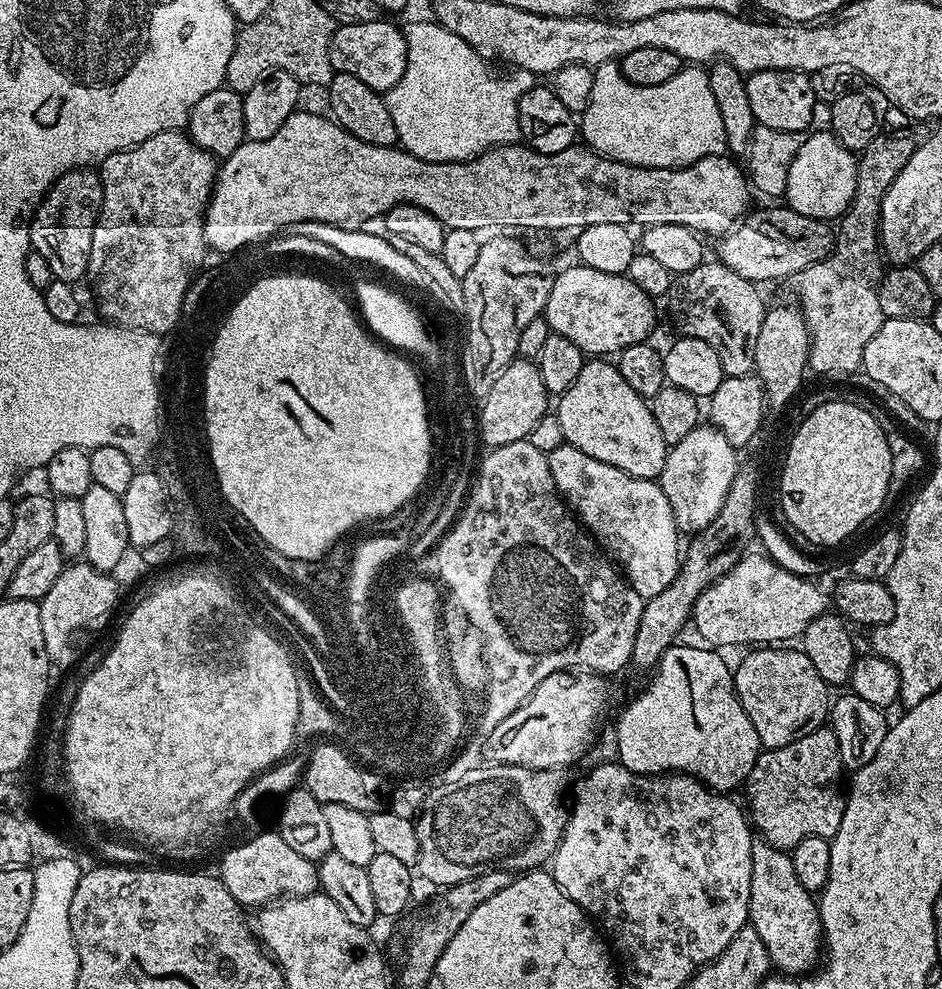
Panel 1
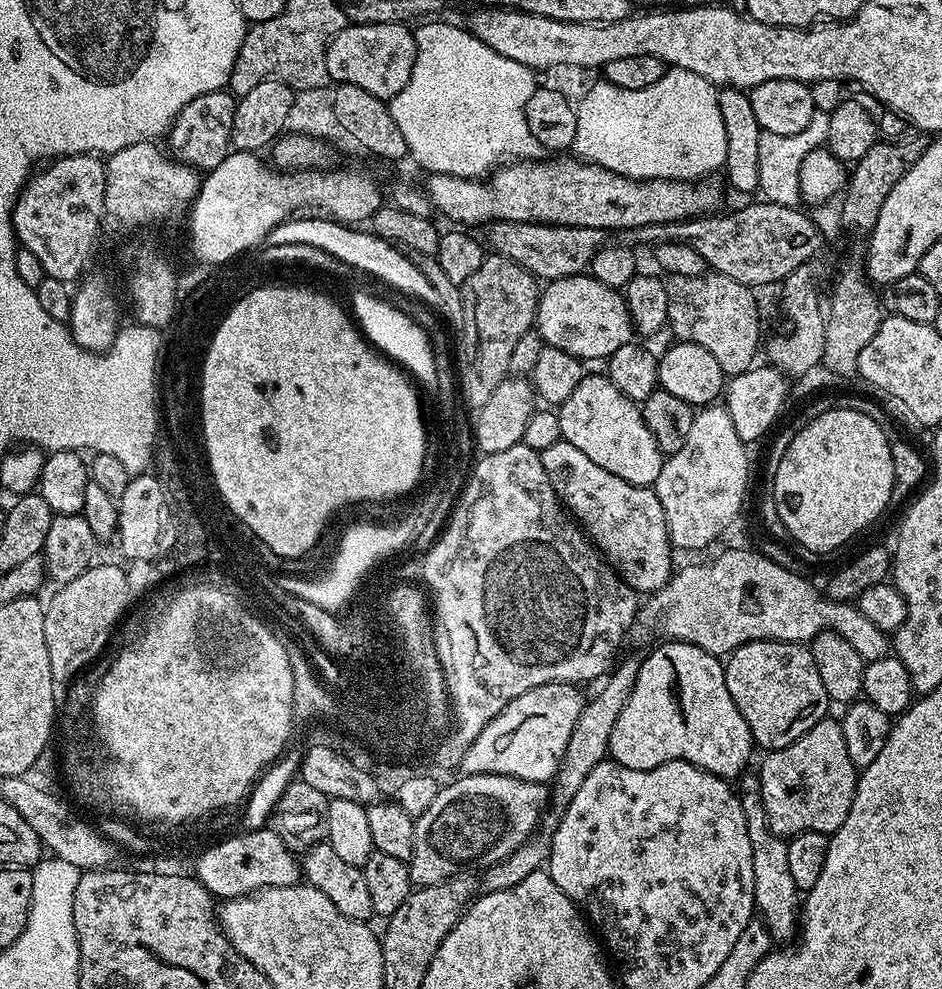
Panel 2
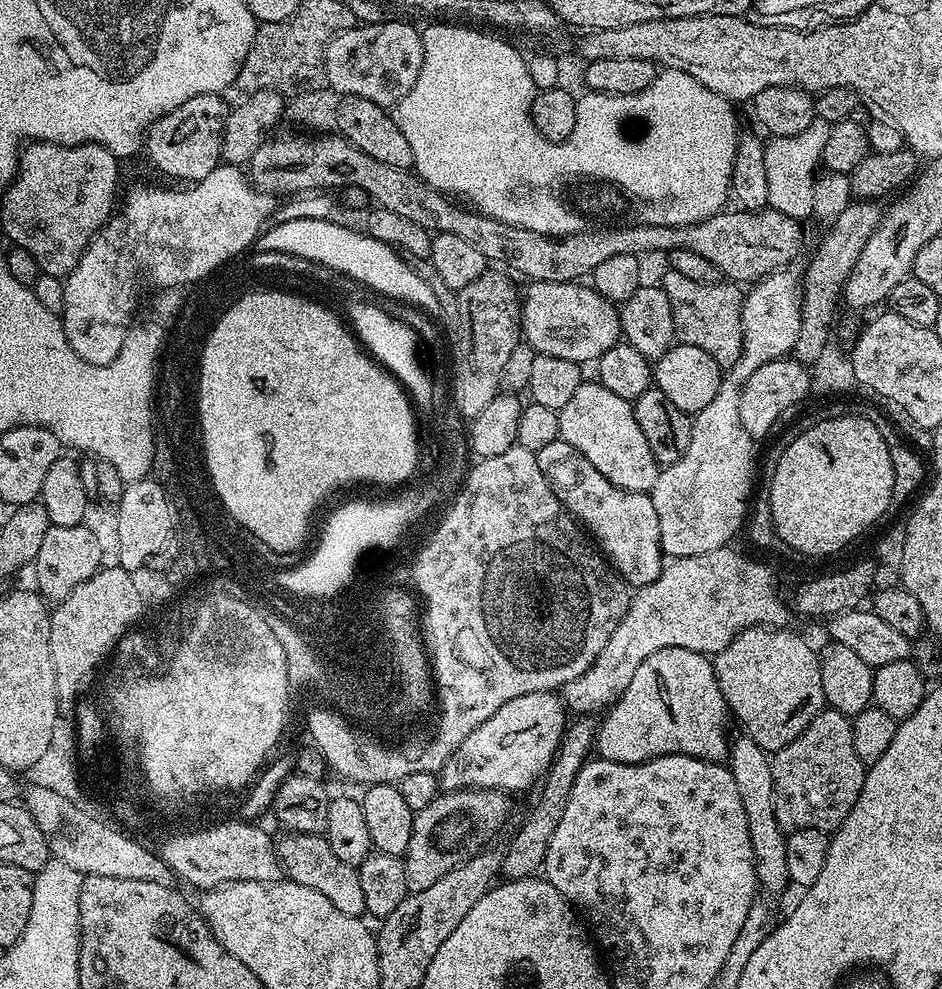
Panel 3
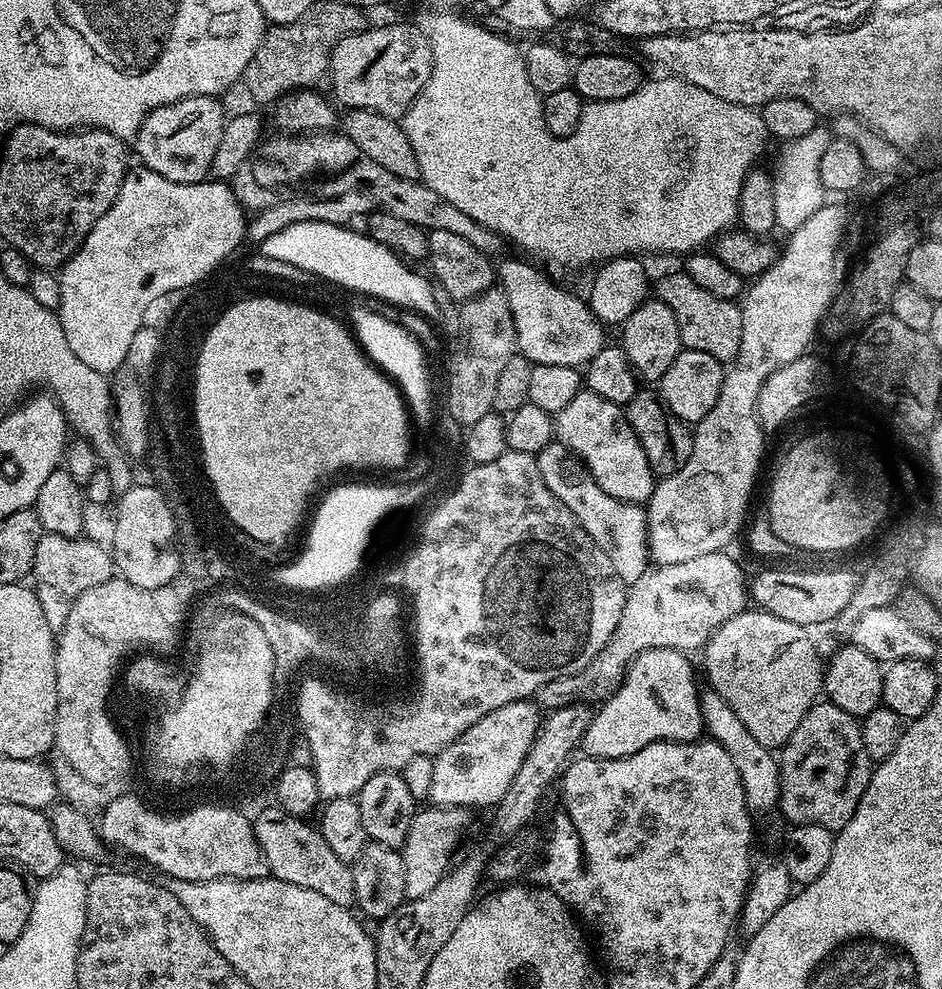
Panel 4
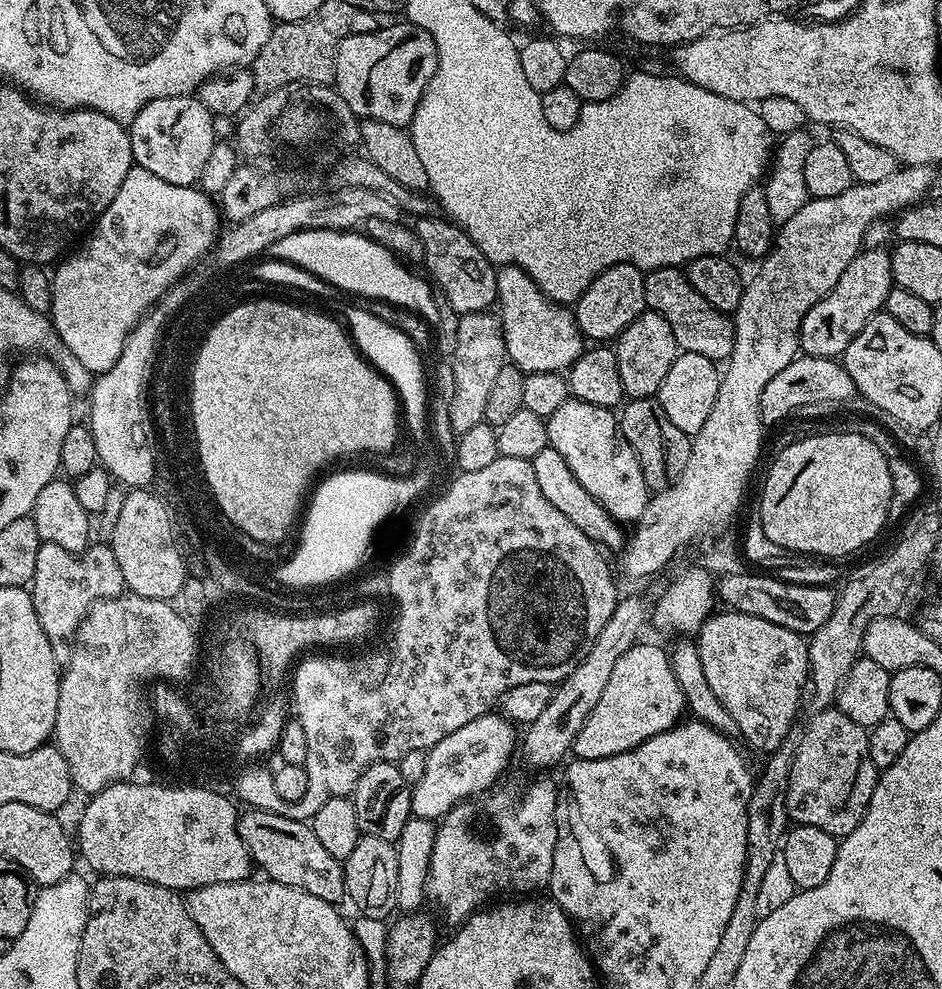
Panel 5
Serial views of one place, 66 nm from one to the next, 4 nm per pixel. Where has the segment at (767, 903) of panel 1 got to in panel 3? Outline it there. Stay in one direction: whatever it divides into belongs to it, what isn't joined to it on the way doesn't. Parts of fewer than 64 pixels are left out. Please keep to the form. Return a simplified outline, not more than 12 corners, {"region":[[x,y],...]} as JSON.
{"region":[[731,741],[734,774],[756,859],[756,883],[789,887],[785,829],[774,814],[769,753]]}

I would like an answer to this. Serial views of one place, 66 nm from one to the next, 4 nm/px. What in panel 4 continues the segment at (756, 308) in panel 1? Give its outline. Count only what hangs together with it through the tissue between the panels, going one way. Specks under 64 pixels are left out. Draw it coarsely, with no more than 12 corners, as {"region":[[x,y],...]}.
{"region":[[680,270],[654,292],[685,349],[731,362],[740,310]]}

